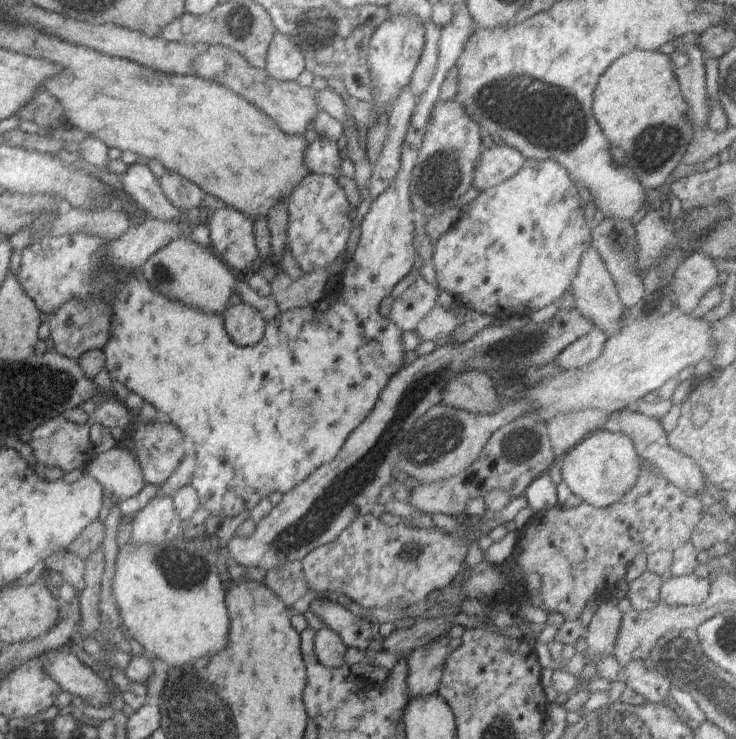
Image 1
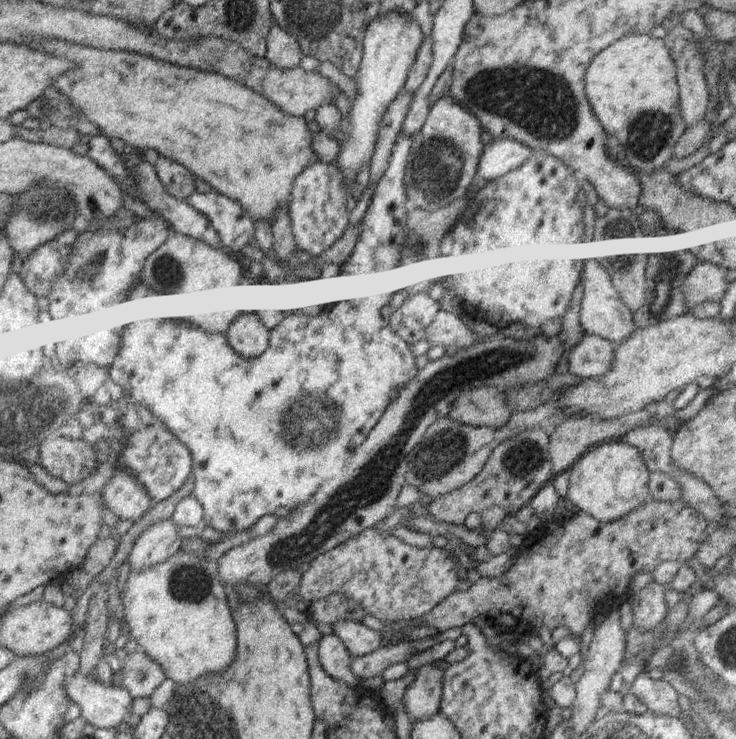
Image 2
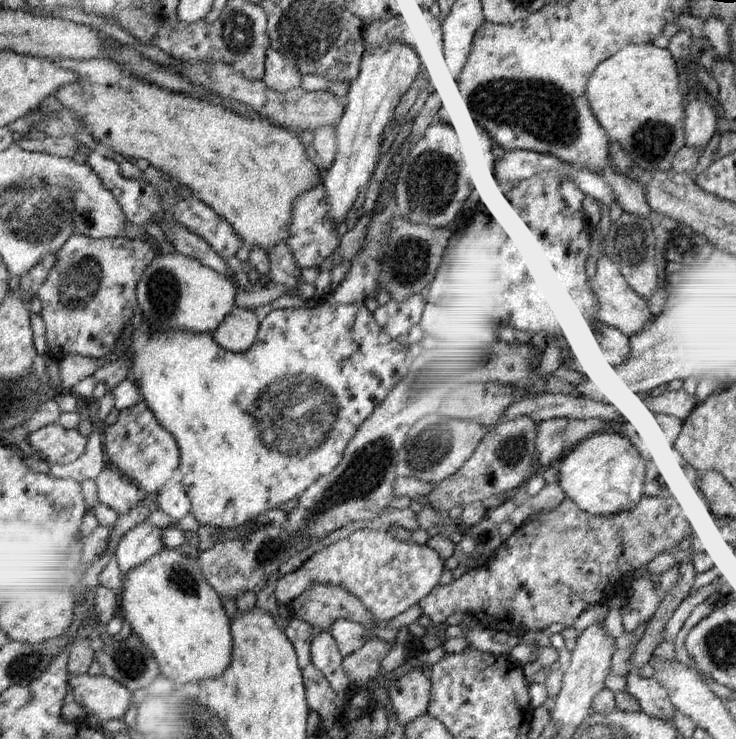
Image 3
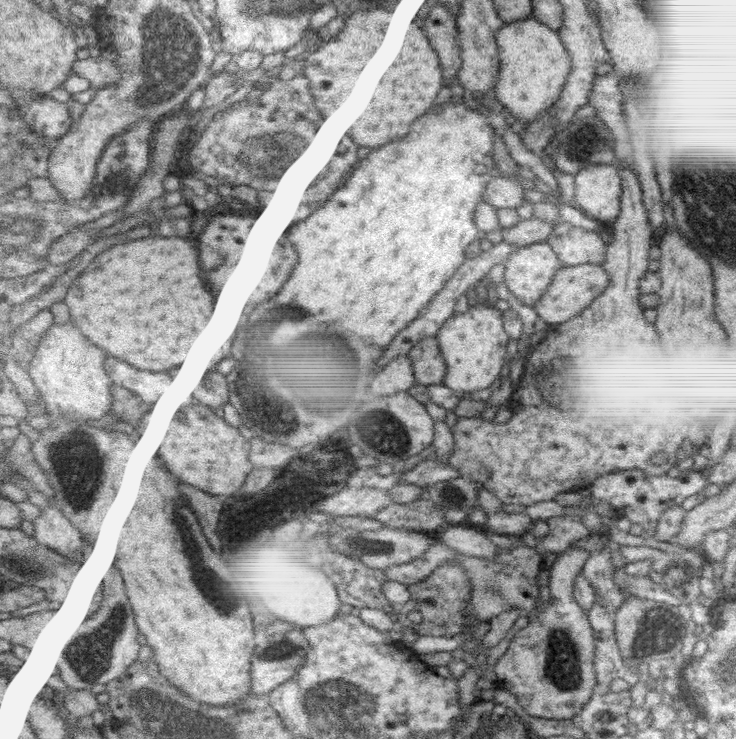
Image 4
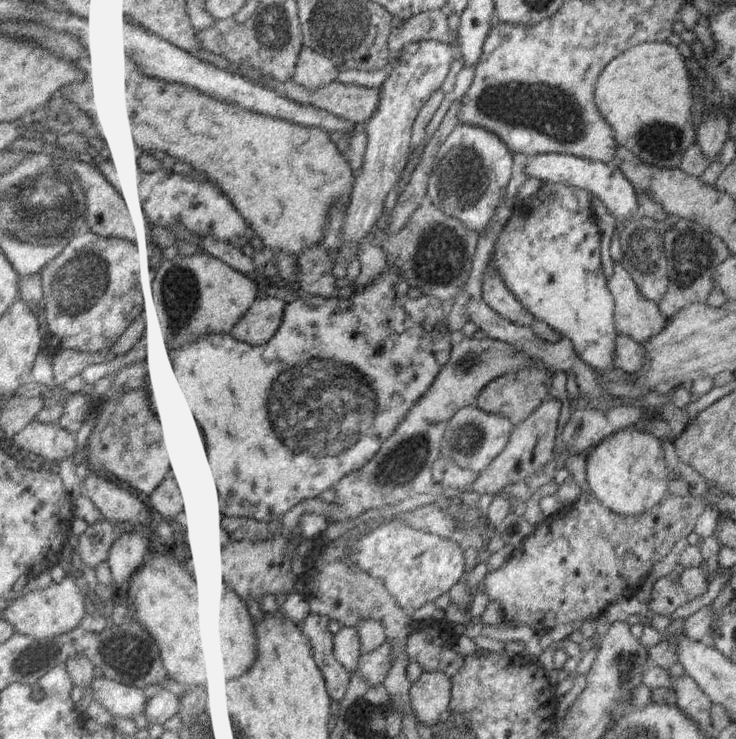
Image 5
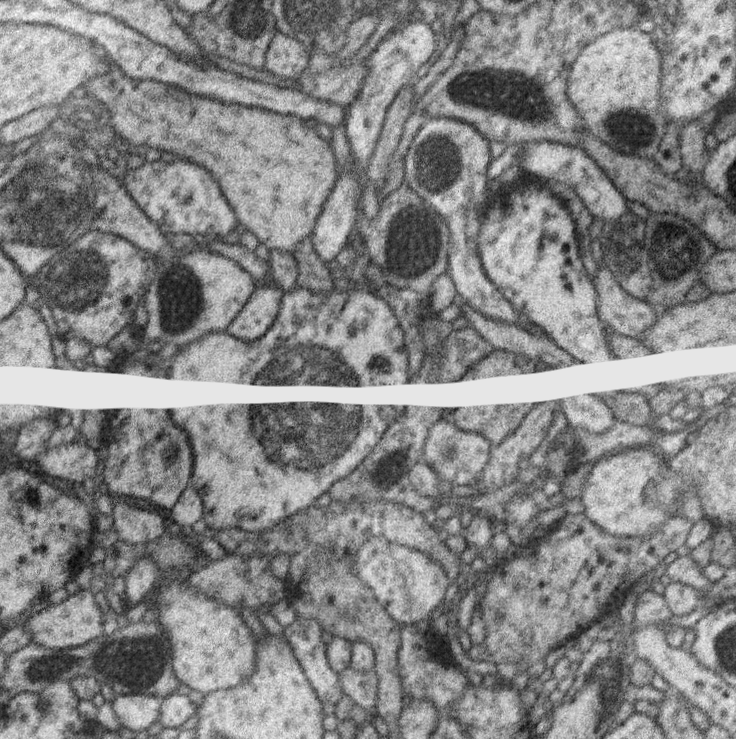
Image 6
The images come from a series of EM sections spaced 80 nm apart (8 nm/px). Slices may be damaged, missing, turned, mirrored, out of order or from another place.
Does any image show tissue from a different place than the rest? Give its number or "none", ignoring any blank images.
4

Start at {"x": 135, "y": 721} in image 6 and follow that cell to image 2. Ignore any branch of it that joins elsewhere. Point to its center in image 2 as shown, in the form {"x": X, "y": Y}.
{"x": 105, "y": 705}

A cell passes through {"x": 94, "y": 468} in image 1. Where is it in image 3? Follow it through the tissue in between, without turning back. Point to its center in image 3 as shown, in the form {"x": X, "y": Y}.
{"x": 114, "y": 491}

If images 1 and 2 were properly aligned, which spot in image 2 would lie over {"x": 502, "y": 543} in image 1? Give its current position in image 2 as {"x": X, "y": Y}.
{"x": 504, "y": 557}

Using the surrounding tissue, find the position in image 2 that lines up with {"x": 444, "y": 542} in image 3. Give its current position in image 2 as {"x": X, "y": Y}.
{"x": 457, "y": 551}

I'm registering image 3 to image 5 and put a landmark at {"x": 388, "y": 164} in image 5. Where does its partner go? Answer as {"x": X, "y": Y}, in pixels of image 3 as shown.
{"x": 358, "y": 171}

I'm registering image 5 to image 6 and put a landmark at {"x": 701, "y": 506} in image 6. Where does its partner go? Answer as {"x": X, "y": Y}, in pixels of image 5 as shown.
{"x": 706, "y": 488}

